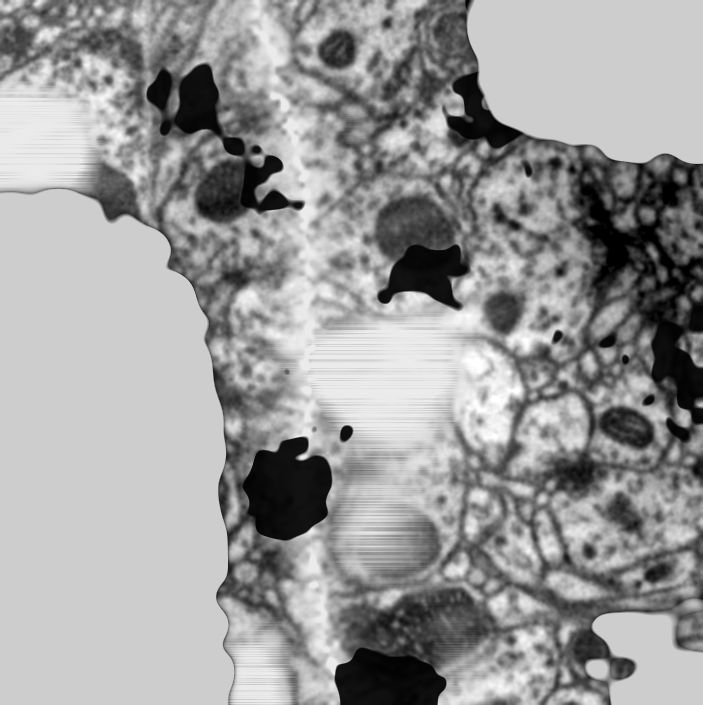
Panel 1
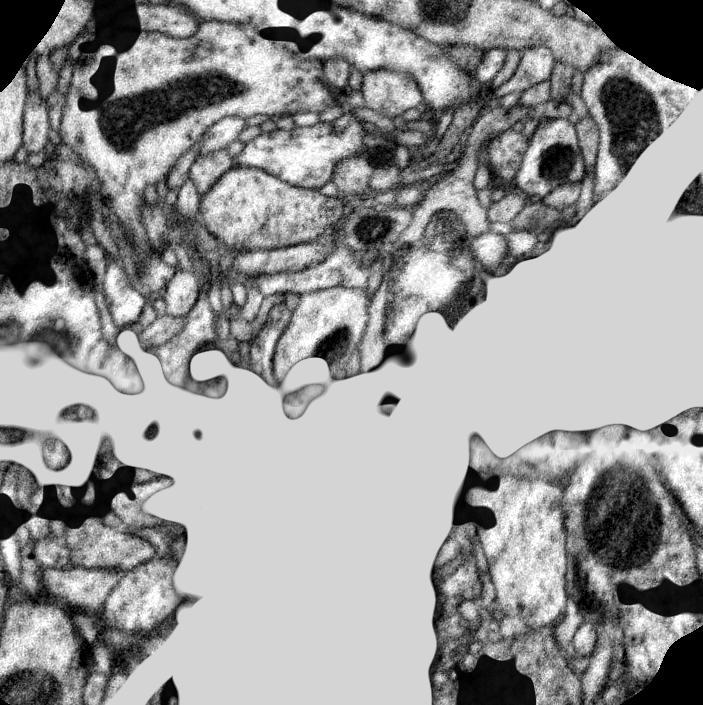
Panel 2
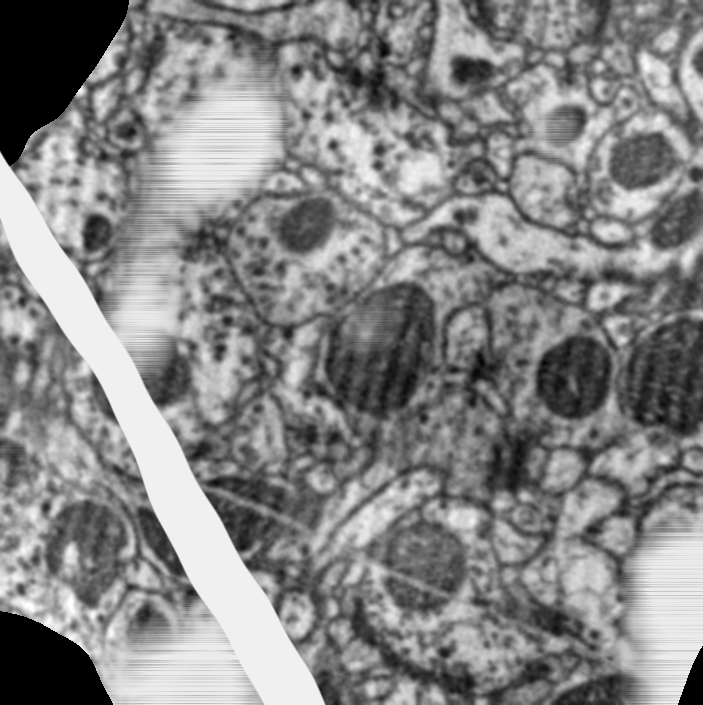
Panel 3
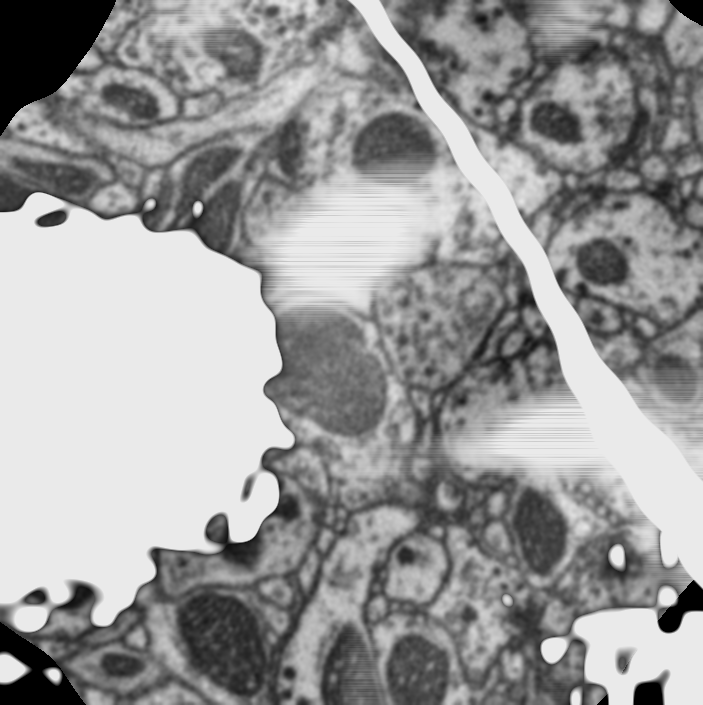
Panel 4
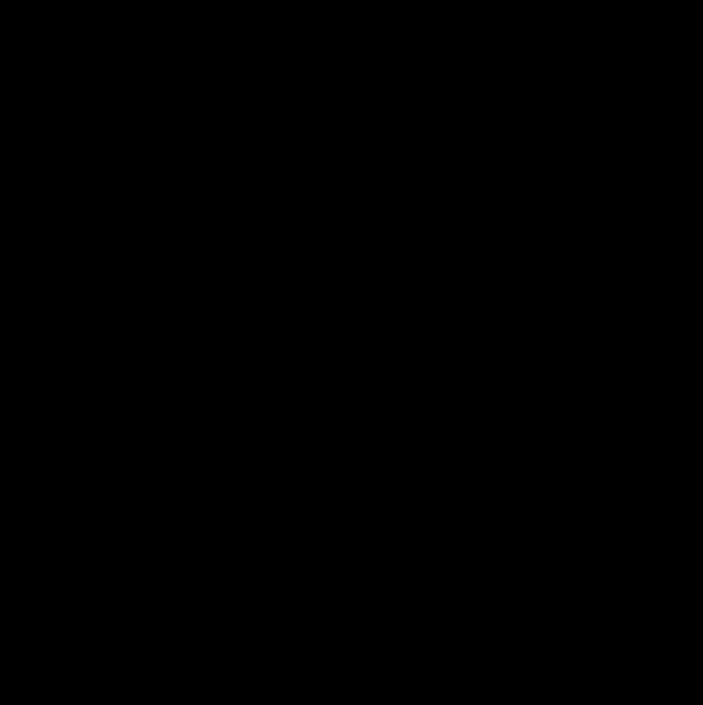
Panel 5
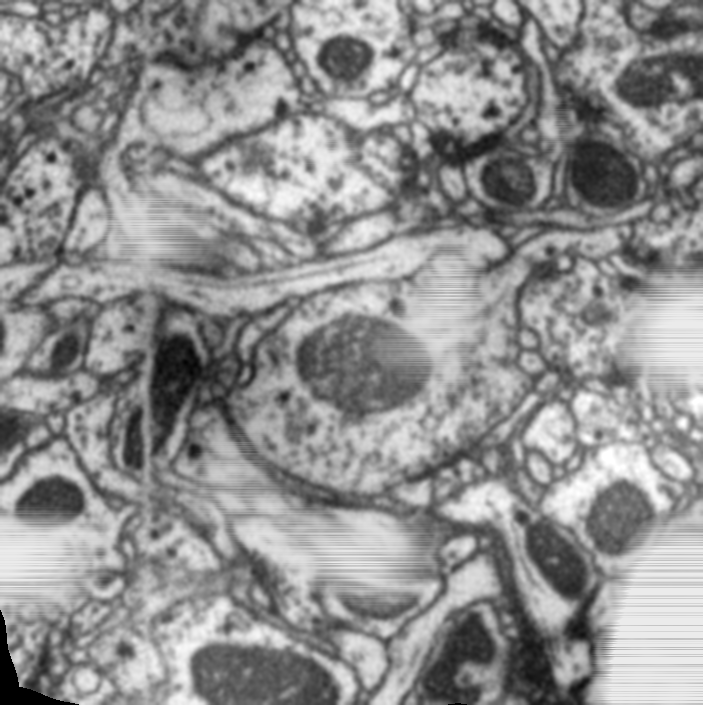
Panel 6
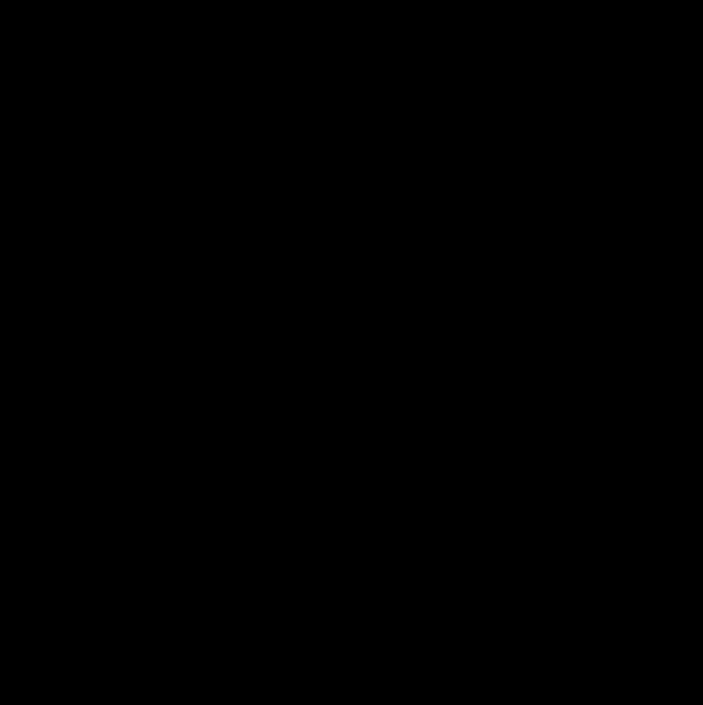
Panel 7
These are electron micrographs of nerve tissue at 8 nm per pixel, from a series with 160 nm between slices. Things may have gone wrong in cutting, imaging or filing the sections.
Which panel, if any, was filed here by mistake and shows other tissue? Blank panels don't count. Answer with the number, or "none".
2

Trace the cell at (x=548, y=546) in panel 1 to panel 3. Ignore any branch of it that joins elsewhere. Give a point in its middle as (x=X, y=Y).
(x=607, y=229)

